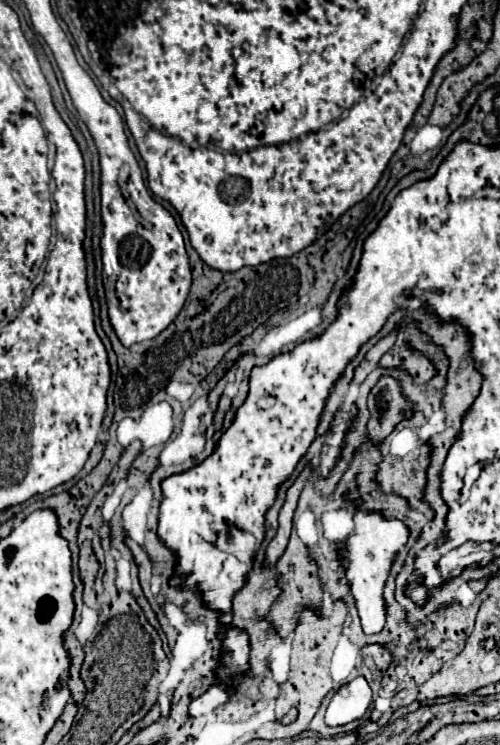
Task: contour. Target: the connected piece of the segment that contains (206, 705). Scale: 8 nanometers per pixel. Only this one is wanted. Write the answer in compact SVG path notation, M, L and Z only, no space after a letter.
M222 684L220 686L212 686L206 694L202 694L196 700L192 700L192 704L190 704L190 716L208 714L214 708L218 708L220 704L224 704L226 698L228 698L228 694L226 694L226 688Z

